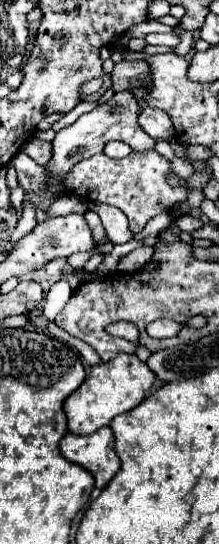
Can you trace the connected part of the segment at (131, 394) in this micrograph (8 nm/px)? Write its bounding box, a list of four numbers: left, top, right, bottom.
[64,353,156,435]

